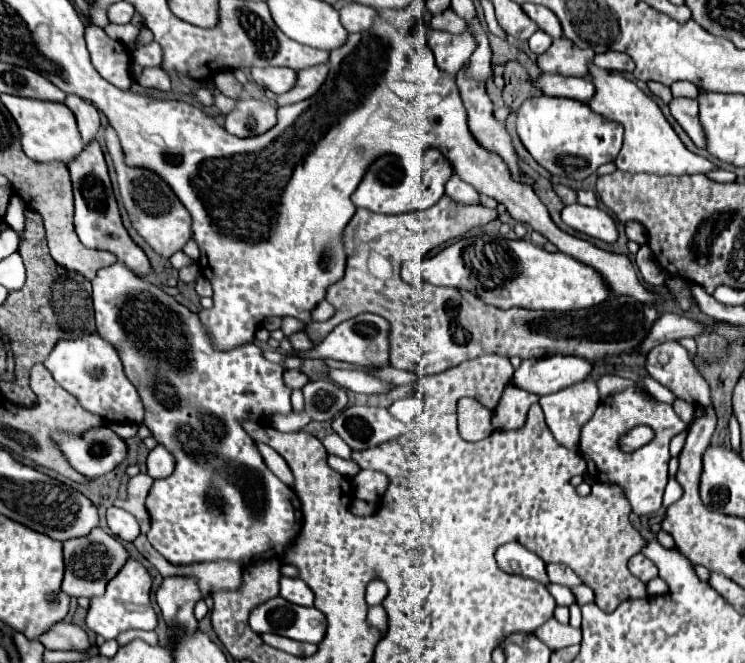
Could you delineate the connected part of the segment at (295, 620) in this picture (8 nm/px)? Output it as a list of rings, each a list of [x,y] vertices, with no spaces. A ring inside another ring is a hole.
[[[280,595],[250,611],[250,627],[256,633],[276,633],[296,641],[320,643],[326,635],[326,617],[316,607],[292,605]]]

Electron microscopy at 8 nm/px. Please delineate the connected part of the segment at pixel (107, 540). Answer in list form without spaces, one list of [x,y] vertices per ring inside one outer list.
[[[100,527],[90,531],[88,537],[78,537],[78,539],[66,541],[64,543],[66,573],[64,573],[64,581],[62,581],[62,591],[70,597],[88,597],[88,599],[102,595],[108,579],[112,579],[112,575],[116,575],[116,571],[120,571],[120,567],[124,565],[124,559],[128,559],[128,553],[122,547],[122,543],[116,537],[102,531]]]

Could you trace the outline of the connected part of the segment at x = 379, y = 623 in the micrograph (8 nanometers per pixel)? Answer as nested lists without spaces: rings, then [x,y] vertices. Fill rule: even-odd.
[[[382,605],[370,607],[370,609],[368,609],[368,619],[366,619],[366,621],[368,621],[370,627],[382,631],[382,635],[388,631],[388,615],[386,615],[386,611],[384,611]]]

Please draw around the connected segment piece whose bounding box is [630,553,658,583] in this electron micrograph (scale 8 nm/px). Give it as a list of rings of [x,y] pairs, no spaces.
[[[642,553],[634,555],[630,561],[632,561],[632,565],[638,565],[638,579],[642,579],[644,583],[648,583],[650,579],[658,577],[658,569],[656,569],[656,565],[654,565],[648,557],[644,557]]]

